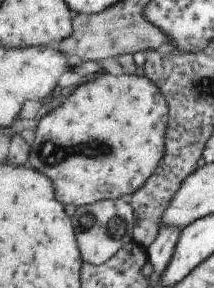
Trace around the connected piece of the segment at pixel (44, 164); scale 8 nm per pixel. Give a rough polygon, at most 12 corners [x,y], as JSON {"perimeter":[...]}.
{"perimeter":[[100,73],[34,129],[57,201],[127,198],[163,153],[148,77]]}

